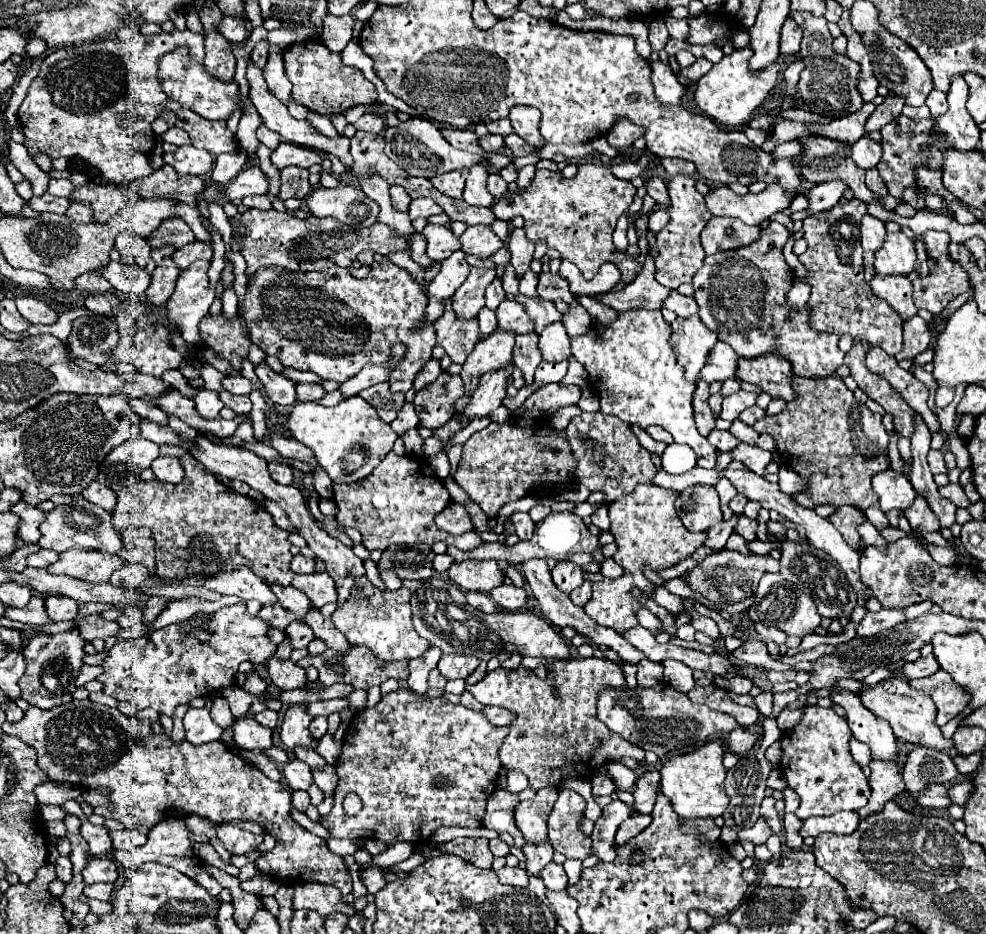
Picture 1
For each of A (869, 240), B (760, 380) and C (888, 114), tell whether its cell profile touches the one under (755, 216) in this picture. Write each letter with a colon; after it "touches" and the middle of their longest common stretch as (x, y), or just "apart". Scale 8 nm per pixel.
A: apart
B: apart
C: apart

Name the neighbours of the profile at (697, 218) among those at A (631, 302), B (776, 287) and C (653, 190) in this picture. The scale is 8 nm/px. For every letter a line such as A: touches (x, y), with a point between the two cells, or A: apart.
A: touches (658, 280)
B: touches (698, 268)
C: touches (668, 195)

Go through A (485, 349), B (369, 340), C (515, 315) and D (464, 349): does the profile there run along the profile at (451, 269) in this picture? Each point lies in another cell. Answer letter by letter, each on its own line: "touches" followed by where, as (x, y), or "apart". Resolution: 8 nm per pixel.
A: apart
B: touches (425, 312)
C: apart
D: touches (442, 308)

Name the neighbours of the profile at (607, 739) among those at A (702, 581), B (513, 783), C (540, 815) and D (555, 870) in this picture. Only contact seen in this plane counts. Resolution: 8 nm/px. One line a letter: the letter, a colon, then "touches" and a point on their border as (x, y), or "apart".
A: apart
B: touches (521, 774)
C: touches (548, 787)
D: apart

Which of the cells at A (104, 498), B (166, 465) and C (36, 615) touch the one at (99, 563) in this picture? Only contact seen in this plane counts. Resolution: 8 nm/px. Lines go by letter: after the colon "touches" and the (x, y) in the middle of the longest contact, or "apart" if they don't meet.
A: apart
B: apart
C: apart

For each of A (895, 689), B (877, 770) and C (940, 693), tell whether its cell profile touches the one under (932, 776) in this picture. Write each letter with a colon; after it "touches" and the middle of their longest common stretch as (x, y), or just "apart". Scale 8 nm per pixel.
A: touches (931, 747)
B: touches (902, 778)
C: apart

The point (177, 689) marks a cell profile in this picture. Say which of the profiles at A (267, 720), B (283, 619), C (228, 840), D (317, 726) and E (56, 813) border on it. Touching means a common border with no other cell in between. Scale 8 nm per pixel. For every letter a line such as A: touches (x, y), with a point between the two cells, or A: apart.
A: apart
B: touches (264, 620)
C: apart
D: apart
E: apart

